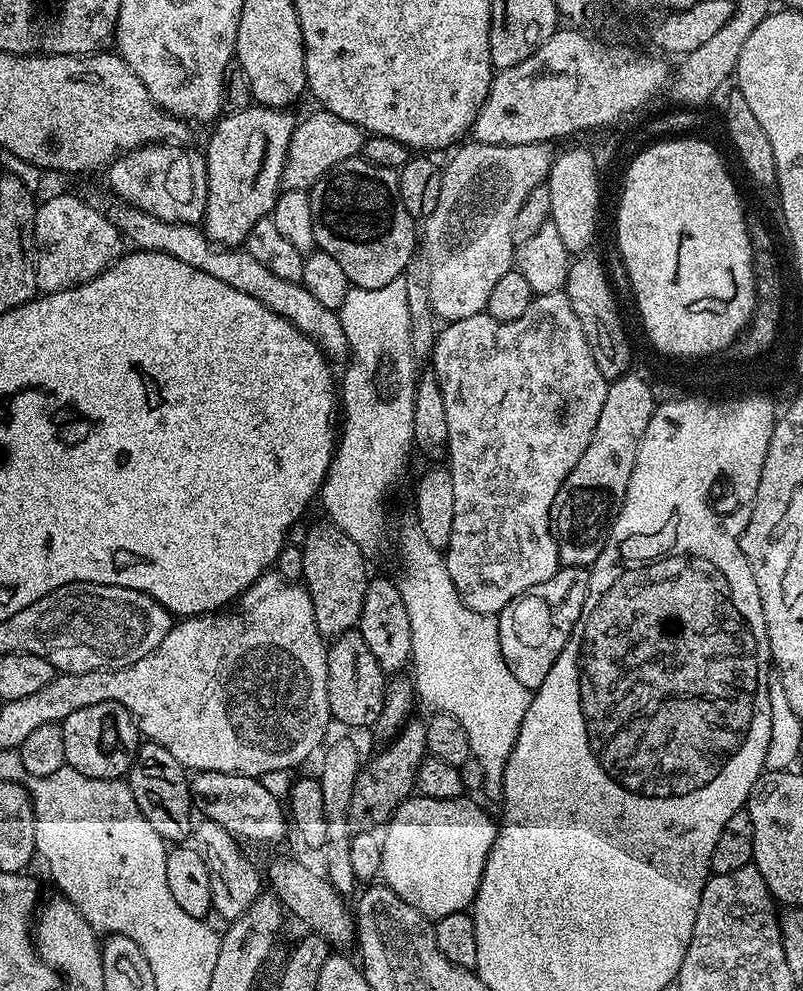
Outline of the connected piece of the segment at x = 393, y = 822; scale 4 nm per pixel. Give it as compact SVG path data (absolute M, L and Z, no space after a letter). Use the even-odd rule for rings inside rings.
M413 794L402 801L382 832L384 845L380 876L383 883L394 890L394 894L402 898L402 902L414 906L433 921L441 920L446 914L471 909L472 900L482 882L486 858L494 846L497 821L491 820L472 800L475 799L443 800Z

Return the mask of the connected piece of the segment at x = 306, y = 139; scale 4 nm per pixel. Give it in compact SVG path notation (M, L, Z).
M315 110L305 120L301 119L290 138L290 146L286 154L283 187L287 190L308 192L334 166L359 157L366 139L365 133L354 122L346 122L346 118L338 118L338 114L330 114L323 110Z

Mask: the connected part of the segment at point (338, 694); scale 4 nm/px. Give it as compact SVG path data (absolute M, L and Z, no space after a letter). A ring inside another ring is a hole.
M358 630L343 632L331 641L328 650L328 710L333 721L341 720L352 728L371 729L378 722L384 705L384 690L386 687L386 674L378 666L374 654L370 654L370 646L362 638Z

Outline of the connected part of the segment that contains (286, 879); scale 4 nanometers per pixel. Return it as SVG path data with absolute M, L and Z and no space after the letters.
M276 860L268 868L268 876L266 872L266 880L272 883L271 891L279 898L281 904L289 913L292 912L305 924L309 933L321 936L323 940L328 941L329 945L336 950L348 950L353 947L356 939L356 917L353 909L344 905L345 900L328 881L327 875L315 872L312 868L307 868L304 864L299 864L296 860Z

